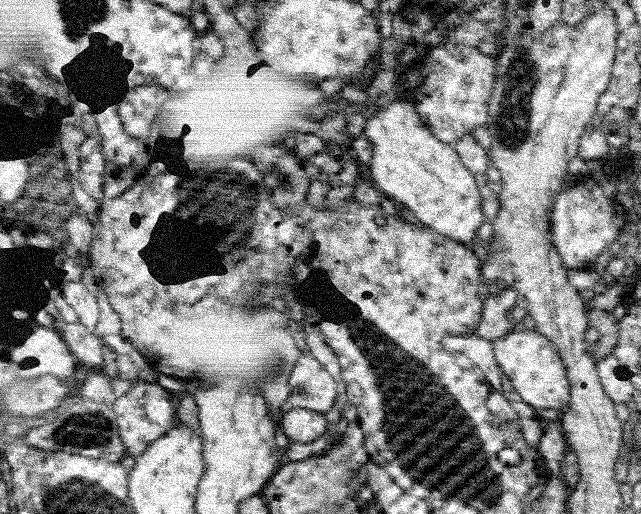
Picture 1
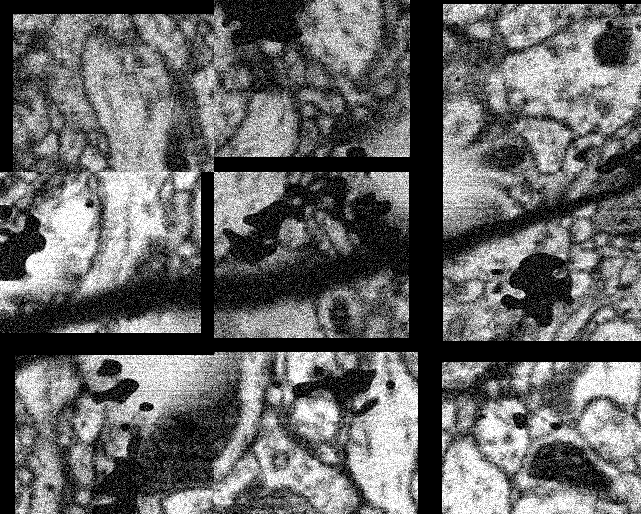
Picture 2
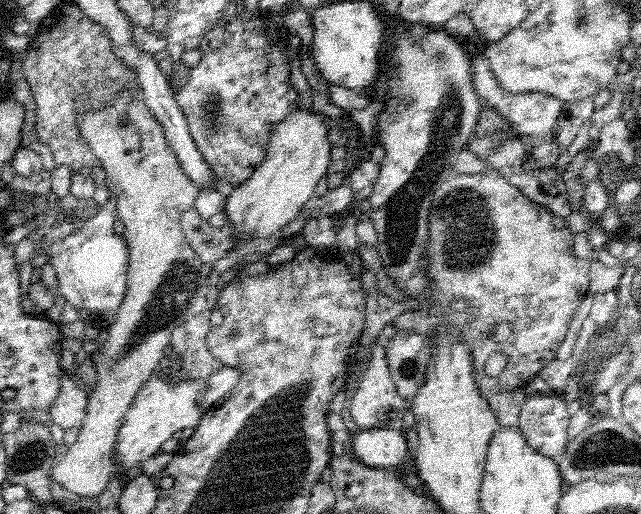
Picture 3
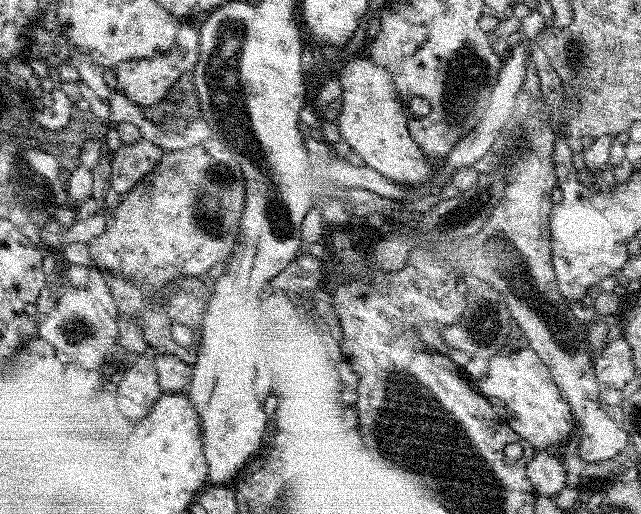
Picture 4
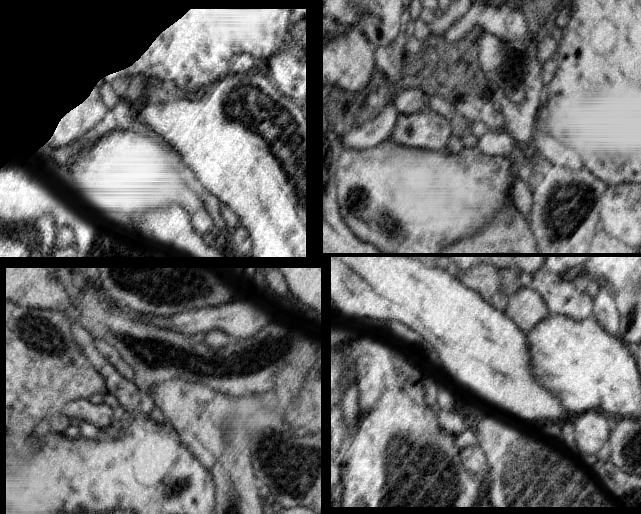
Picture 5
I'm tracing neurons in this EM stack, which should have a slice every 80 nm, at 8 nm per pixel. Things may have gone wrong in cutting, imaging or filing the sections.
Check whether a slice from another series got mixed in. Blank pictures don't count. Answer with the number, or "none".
none

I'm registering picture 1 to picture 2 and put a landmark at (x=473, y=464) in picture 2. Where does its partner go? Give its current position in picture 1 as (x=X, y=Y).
(x=174, y=441)

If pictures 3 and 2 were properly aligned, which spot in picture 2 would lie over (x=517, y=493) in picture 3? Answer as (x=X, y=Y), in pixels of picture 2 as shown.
(x=464, y=498)

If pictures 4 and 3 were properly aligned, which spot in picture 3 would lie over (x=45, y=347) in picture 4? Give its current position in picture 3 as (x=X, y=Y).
(x=633, y=372)

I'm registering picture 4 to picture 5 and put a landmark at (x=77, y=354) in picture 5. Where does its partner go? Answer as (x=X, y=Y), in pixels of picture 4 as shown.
(x=565, y=97)

